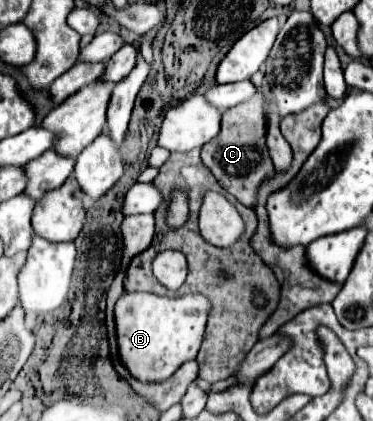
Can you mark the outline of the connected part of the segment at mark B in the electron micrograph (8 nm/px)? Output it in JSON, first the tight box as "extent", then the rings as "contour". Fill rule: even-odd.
{"extent":[114,293,208,383],"contour":[[[126,293],[114,305],[118,355],[132,377],[142,383],[162,383],[182,363],[196,359],[206,319],[208,299],[198,293],[182,297],[158,297],[150,293]]]}

